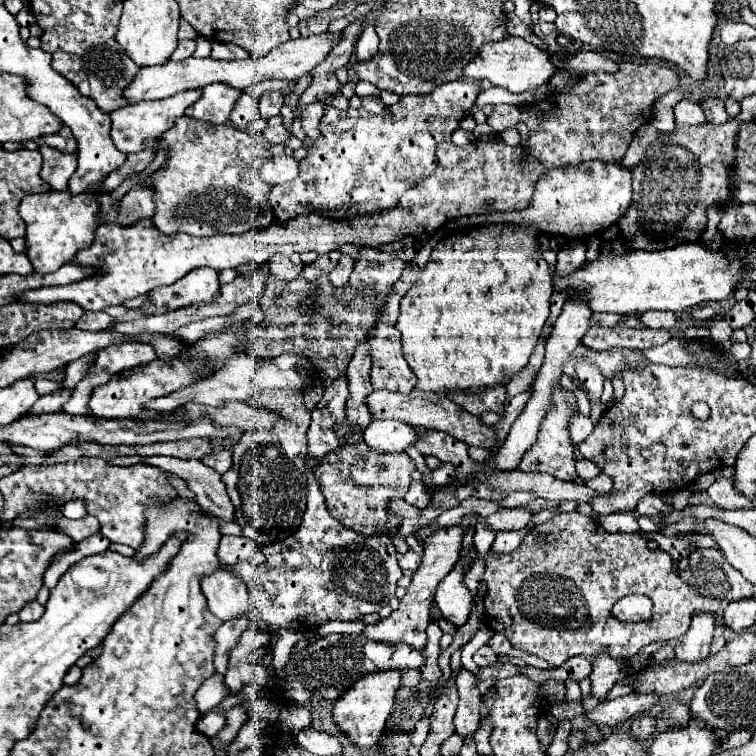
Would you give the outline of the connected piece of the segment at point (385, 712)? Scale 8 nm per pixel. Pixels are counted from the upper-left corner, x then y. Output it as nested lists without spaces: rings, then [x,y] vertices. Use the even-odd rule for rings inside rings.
[[[382,670],[382,672],[374,672],[374,674],[360,678],[358,682],[354,682],[348,688],[348,692],[340,700],[336,700],[332,718],[338,724],[340,732],[346,734],[356,748],[368,750],[378,742],[380,734],[384,732],[386,718],[392,714],[394,696],[396,696],[398,686],[400,686],[400,672],[398,670]]]

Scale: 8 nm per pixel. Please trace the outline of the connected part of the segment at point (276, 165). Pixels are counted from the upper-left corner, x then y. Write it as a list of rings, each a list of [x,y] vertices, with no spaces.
[[[276,156],[262,168],[262,172],[270,186],[290,182],[298,176],[298,162],[292,156]]]

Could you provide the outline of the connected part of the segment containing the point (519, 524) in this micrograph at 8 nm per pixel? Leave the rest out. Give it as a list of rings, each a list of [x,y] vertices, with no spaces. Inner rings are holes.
[[[500,508],[488,516],[488,528],[492,530],[520,530],[532,522],[534,512],[530,508]]]

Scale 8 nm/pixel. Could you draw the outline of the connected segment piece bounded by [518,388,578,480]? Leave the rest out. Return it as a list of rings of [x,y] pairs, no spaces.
[[[554,388],[554,394],[552,394],[552,410],[546,414],[542,426],[540,426],[540,432],[538,432],[538,442],[524,454],[522,462],[518,464],[518,470],[524,470],[524,472],[546,472],[546,474],[552,474],[560,480],[574,480],[576,476],[576,468],[574,468],[574,460],[576,460],[576,452],[574,452],[574,444],[570,440],[570,434],[568,434],[568,418],[578,410],[576,406],[576,398],[570,390],[564,390],[564,388]]]

